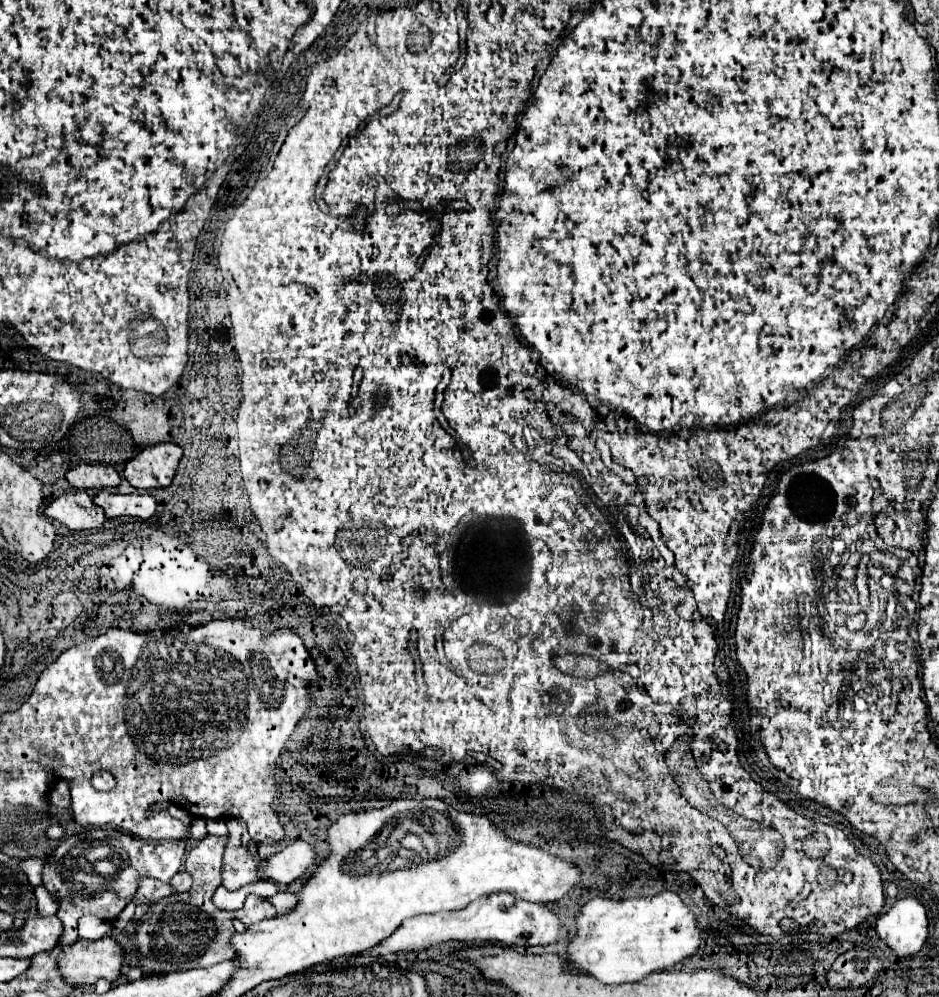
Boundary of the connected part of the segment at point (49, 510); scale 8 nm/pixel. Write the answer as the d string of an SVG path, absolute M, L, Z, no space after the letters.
M85 490L61 494L45 508L45 516L61 522L63 526L75 532L97 530L107 522L103 508L95 506Z

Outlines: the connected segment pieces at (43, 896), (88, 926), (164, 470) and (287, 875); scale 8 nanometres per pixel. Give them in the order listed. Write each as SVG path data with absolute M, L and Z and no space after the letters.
M37 886L34 889L34 894L37 900L37 912L41 916L51 916L51 914L55 914L59 910L59 900L55 900L53 894L45 892L43 886Z
M95 916L79 918L79 938L85 938L85 940L103 938L111 928L113 928L111 922L103 922L101 918L95 918Z
M155 444L141 450L133 460L127 462L123 478L137 490L167 488L175 476L177 464L183 456L177 444Z
M297 840L267 858L263 866L259 866L259 880L271 880L275 884L289 886L315 862L315 858L317 852L313 850L313 846L303 840Z

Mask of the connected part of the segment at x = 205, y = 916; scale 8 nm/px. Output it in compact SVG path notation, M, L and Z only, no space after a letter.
M207 834L203 840L199 840L199 844L193 850L189 850L185 856L185 870L193 878L191 890L183 894L173 894L169 898L151 904L143 920L137 924L135 942L141 954L139 966L149 976L225 962L235 956L235 950L231 950L229 944L229 938L235 934L233 920L241 920L243 924L253 924L277 916L277 910L269 902L253 894L247 896L245 906L237 912L223 912L211 902L213 892L221 884L221 860L225 846L227 846L227 836Z

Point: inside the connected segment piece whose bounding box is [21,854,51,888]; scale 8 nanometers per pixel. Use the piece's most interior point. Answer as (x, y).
(32, 867)

